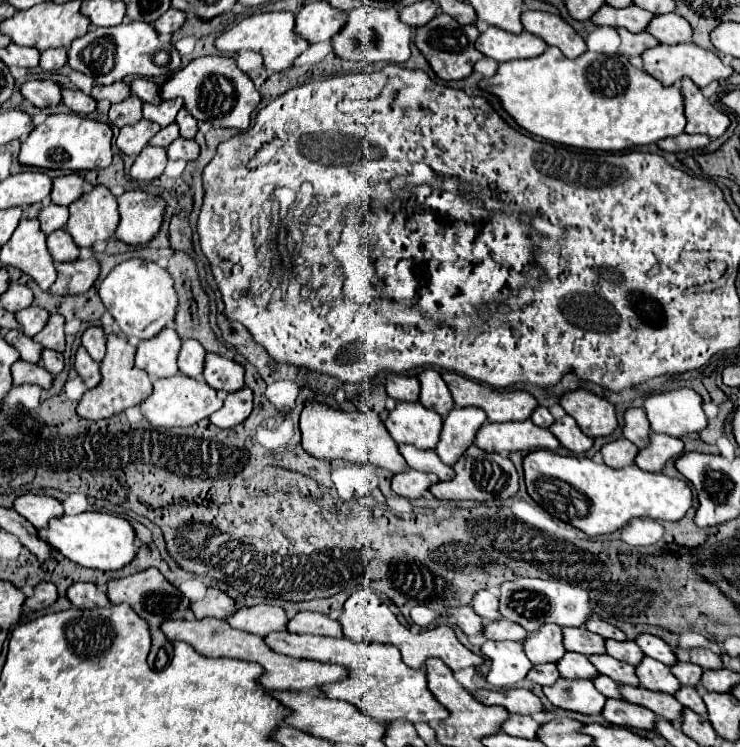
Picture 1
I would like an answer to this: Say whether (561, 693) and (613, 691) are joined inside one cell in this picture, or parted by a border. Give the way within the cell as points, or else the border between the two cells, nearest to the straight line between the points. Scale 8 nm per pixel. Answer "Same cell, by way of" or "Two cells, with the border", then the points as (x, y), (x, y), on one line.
Two cells, with the border (592, 680), (593, 685), (595, 685), (595, 687), (597, 688), (597, 691), (599, 691), (599, 693), (602, 693), (607, 698)

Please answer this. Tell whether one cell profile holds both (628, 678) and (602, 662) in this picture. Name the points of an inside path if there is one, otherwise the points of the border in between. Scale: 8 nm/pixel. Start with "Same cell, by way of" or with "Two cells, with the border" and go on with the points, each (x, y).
Same cell, by way of (615, 675)

